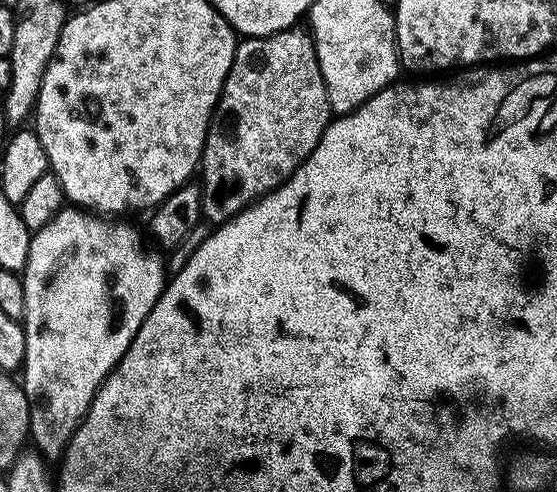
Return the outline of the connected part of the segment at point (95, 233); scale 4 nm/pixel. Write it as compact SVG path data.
M65 207L60 210L54 219L48 221L46 227L35 230L30 243L30 255L26 259L22 276L24 279L24 290L26 291L26 315L22 322L24 326L24 338L26 339L26 355L22 366L24 381L22 388L26 399L29 400L29 431L30 441L34 446L35 452L39 453L45 461L56 463L63 458L68 450L68 444L73 435L78 431L78 427L84 422L84 416L88 413L88 408L92 406L94 395L99 391L100 384L112 374L116 364L122 359L122 355L130 347L138 327L150 315L154 303L160 298L160 293L164 290L166 284L166 273L164 277L164 265L160 262L161 254L159 252L151 253L144 246L144 237L132 225L127 225L124 219L109 219L104 215L97 215L91 211L85 211L79 207Z

